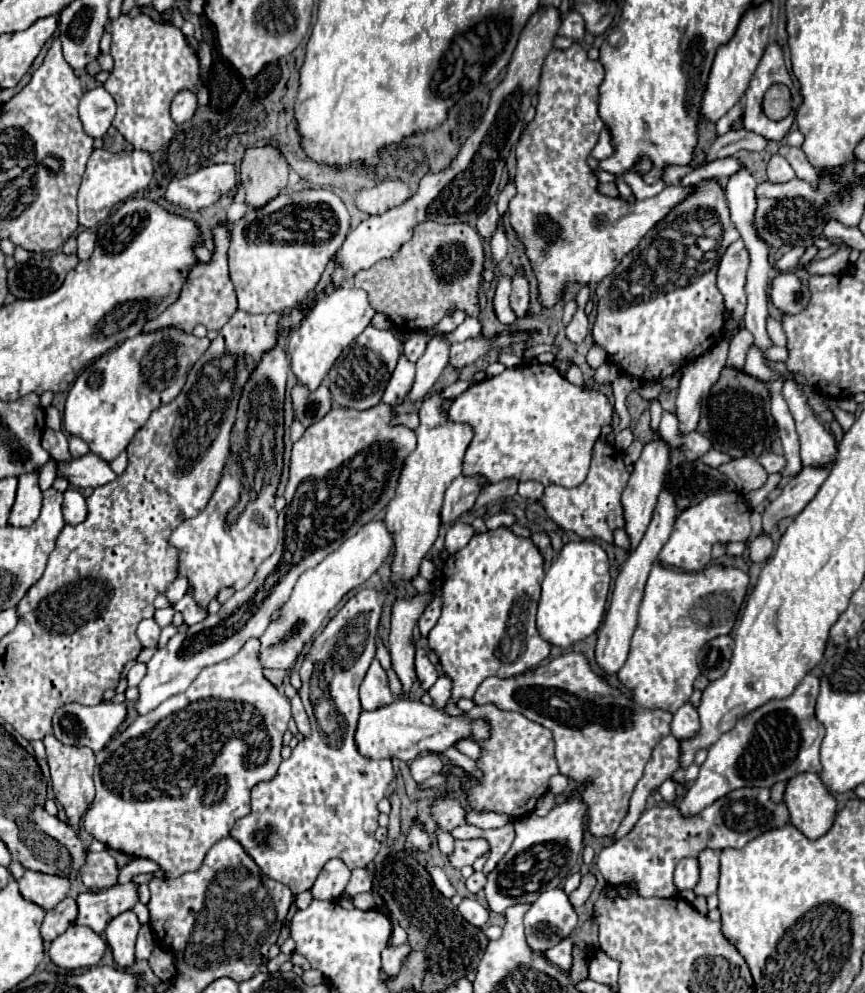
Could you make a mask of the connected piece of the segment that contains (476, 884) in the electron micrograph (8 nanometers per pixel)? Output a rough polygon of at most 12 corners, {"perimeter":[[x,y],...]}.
{"perimeter":[[482,872],[474,874],[466,880],[466,888],[472,894],[482,890],[486,884],[486,876]]}

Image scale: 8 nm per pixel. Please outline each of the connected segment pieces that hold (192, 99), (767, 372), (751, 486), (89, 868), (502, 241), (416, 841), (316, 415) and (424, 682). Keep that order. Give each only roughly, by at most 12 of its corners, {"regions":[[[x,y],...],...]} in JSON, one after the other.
{"regions":[[[182,90],[170,106],[180,126],[196,112],[196,94]],[[750,348],[744,372],[762,380],[772,382],[796,380],[790,374],[776,374],[764,364],[764,356],[758,348]],[[754,456],[718,468],[742,494],[764,486],[768,474]],[[86,850],[80,870],[88,890],[116,884],[116,860],[104,852]],[[498,222],[490,246],[492,260],[500,262],[508,252],[502,222]],[[414,824],[408,832],[408,848],[428,850],[430,834]],[[324,384],[306,392],[292,388],[292,408],[304,426],[330,412],[330,390]],[[416,650],[416,676],[426,692],[438,678],[426,652]]]}

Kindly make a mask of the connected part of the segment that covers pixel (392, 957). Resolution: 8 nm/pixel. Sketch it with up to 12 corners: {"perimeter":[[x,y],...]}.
{"perimeter":[[388,946],[382,952],[382,970],[398,974],[408,946]]}

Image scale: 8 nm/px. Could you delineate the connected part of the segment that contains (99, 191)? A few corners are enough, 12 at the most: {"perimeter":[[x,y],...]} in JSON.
{"perimeter":[[94,150],[78,222],[94,228],[148,186],[148,152]]}

